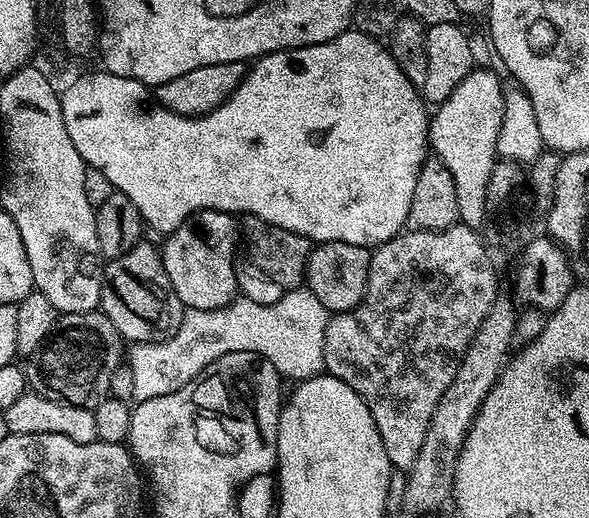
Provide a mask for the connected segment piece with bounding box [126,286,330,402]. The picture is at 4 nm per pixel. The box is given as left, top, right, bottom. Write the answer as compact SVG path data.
M301 286L285 291L284 296L277 298L273 304L259 304L256 300L237 298L231 304L214 310L185 311L182 322L169 340L160 340L156 344L132 344L126 352L126 363L134 372L134 390L132 400L139 402L150 398L162 398L162 394L174 394L186 382L190 382L206 366L213 364L218 358L235 352L257 352L264 356L276 368L281 377L292 379L292 382L309 380L325 371L324 343L326 342L326 326L330 313L308 287Z

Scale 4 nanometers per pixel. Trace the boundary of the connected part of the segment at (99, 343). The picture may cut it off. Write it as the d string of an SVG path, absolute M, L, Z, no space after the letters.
M103 312L63 313L50 335L27 361L27 387L42 394L42 398L54 398L54 402L94 409L109 395L111 375L122 363L120 344L122 337Z

